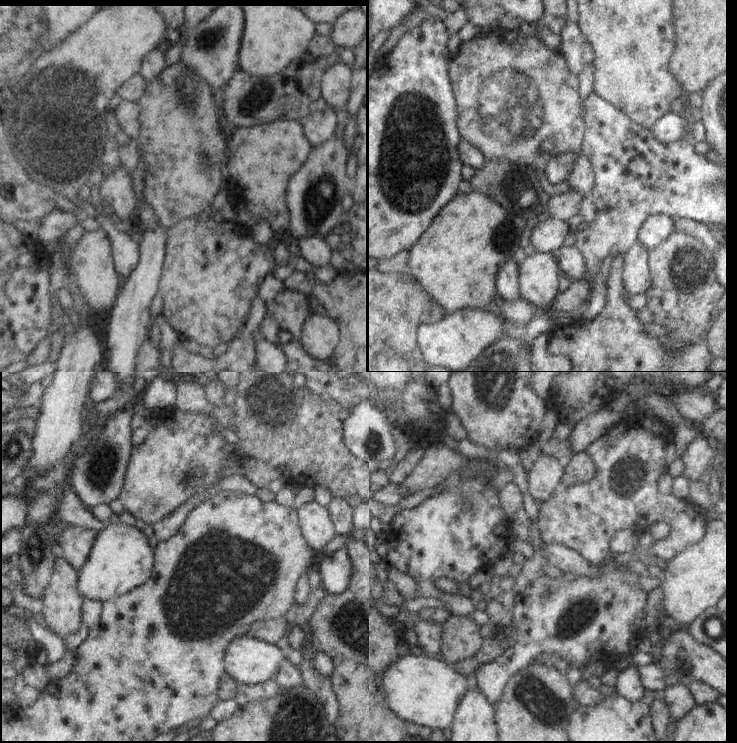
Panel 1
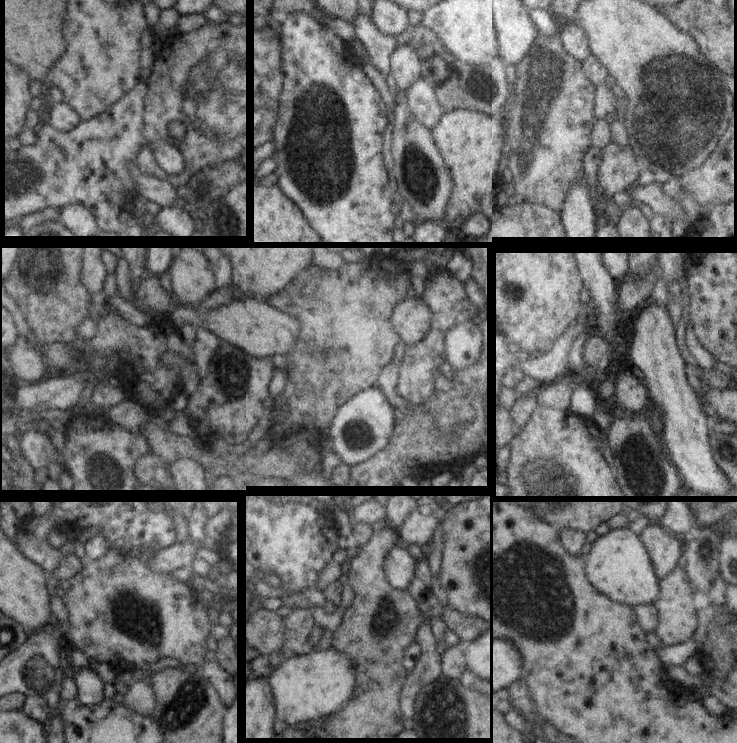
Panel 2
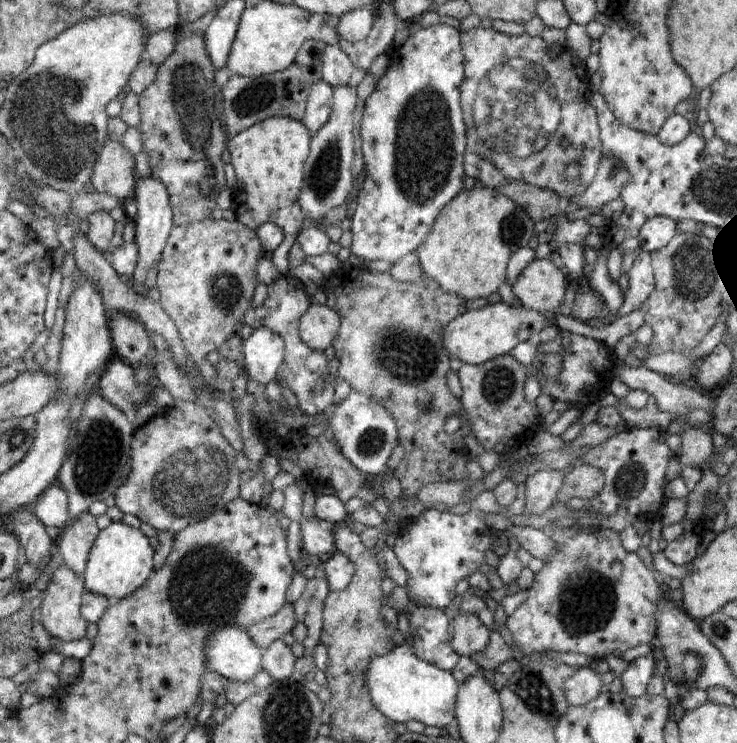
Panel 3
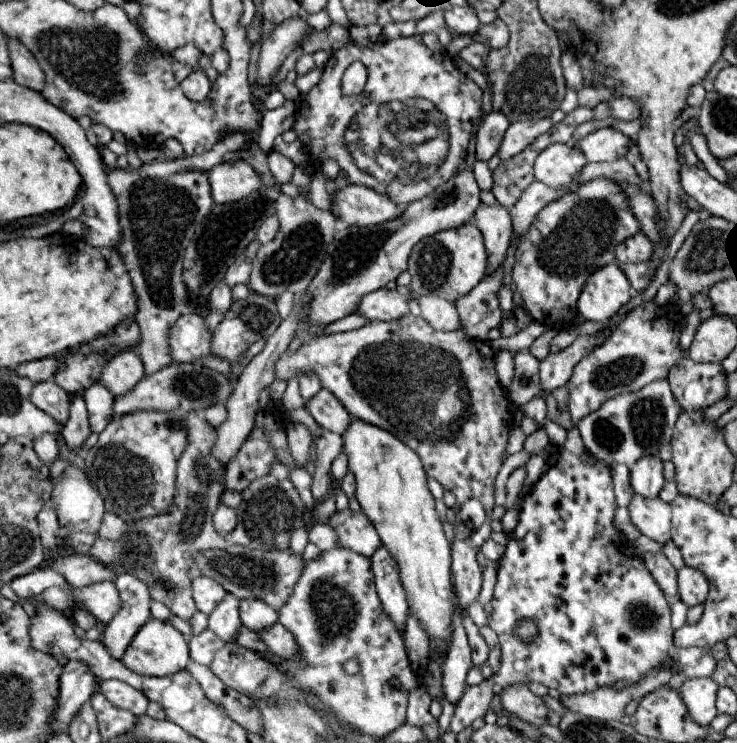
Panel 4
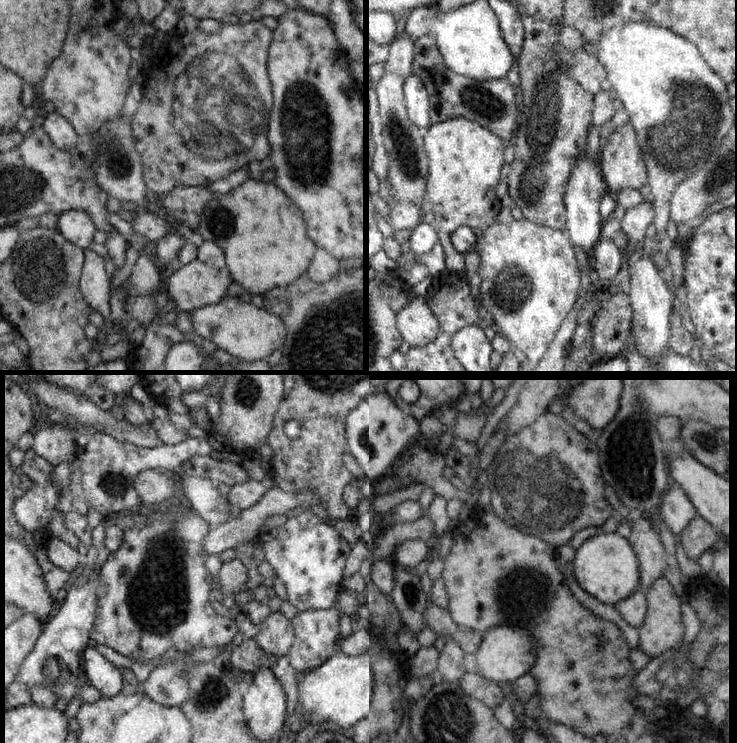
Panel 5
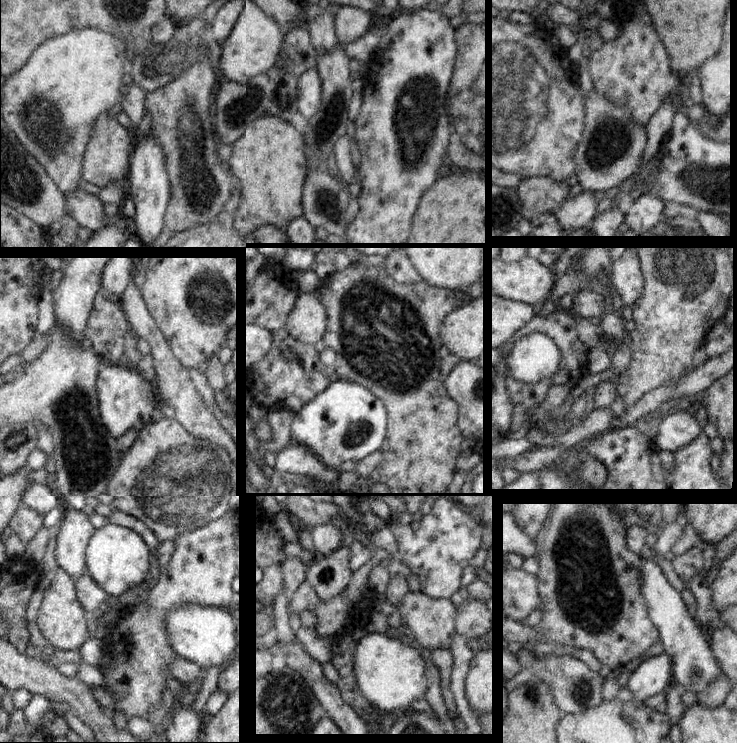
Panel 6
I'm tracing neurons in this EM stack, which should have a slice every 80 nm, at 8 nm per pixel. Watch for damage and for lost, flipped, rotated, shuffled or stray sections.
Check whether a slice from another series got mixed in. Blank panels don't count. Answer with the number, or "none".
4

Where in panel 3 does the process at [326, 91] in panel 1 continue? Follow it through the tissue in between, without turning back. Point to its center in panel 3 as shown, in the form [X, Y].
[336, 68]

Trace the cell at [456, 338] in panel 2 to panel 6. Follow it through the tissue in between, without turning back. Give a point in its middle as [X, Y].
[251, 343]

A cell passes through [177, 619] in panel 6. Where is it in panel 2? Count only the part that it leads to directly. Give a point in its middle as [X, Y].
[499, 666]

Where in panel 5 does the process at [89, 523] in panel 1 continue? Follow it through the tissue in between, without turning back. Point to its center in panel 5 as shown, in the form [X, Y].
[676, 509]

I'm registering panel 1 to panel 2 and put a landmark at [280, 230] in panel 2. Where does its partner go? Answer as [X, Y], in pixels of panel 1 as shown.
[452, 236]

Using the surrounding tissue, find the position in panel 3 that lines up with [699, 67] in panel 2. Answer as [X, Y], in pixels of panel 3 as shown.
[34, 78]

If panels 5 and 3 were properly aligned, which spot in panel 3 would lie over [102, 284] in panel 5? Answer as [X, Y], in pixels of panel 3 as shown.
[628, 286]

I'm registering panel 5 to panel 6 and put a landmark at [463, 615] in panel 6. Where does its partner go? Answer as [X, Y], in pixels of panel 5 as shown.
[287, 628]

